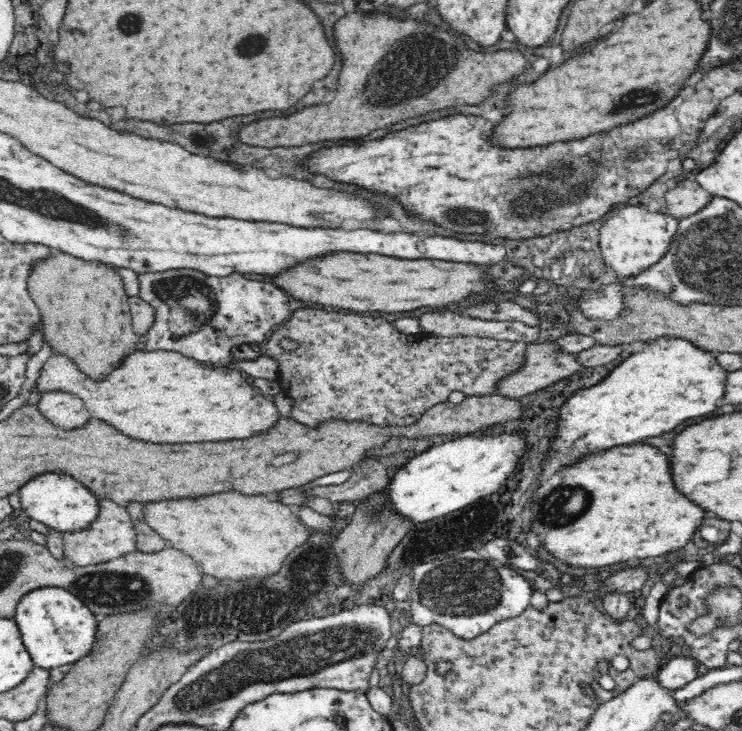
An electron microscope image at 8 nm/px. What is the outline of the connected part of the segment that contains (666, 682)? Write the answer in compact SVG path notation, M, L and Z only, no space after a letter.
M678 655L672 657L672 660L669 660L654 678L660 690L675 691L688 684L696 675L694 661L686 656Z

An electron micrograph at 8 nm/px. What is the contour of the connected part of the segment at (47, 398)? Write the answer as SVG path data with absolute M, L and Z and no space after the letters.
M68 394L42 395L37 409L52 425L65 431L80 428L90 420L82 400Z

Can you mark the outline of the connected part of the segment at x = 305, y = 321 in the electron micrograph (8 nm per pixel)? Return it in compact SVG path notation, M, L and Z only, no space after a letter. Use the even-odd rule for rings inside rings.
M296 309L289 319L286 319L282 323L278 323L274 326L271 336L267 337L266 340L266 355L270 357L270 360L274 360L278 364L278 382L280 381L281 390L286 393L292 400L294 400L294 405L291 409L292 416L295 422L302 424L310 428L322 427L324 424L328 423L342 423L342 424L352 424L352 423L366 423L368 426L381 428L387 432L385 434L384 440L380 444L369 445L368 448L364 448L362 452L363 459L370 461L376 461L384 463L384 474L388 477L388 480L395 478L395 474L400 472L401 468L415 456L418 456L421 452L427 451L430 447L436 445L435 435L430 434L420 434L420 435L408 435L404 429L400 428L410 428L416 423L419 423L420 419L423 419L427 415L435 404L443 403L448 401L448 396L451 392L455 390L460 390L464 392L466 396L478 396L478 395L492 395L499 392L500 384L504 384L506 380L510 379L512 375L519 374L520 371L524 370L524 365L527 364L527 352L528 345L524 342L510 342L510 341L500 341L488 336L466 336L466 335L456 335L456 336L436 336L432 338L430 332L422 331L418 334L406 335L398 331L394 326L392 326L392 320L385 320L384 318L372 318L372 316L356 316L356 314L338 314L338 312L327 312L323 310L311 309ZM282 340L290 340L296 344L294 350L284 350L280 346Z

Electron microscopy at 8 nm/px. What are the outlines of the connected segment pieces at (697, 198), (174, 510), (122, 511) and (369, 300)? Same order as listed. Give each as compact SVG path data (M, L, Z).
M679 180L673 188L668 188L665 192L666 212L681 219L700 212L713 197L698 181Z
M238 490L205 493L204 496L165 497L162 500L146 500L141 503L141 514L144 522L156 534L160 535L167 544L176 550L190 556L198 572L210 574L216 578L232 578L242 580L246 576L264 576L276 572L284 562L284 556L294 550L294 546L306 542L308 532L300 526L298 518L294 516L295 509L275 501L270 495L248 495Z
M96 496L96 516L84 528L76 528L63 532L63 554L76 565L95 566L126 552L136 550L134 529L129 512L121 504L108 496Z
M332 252L306 258L268 280L273 287L300 303L326 304L326 307L358 312L408 312L420 306L446 306L468 294L485 291L482 272L476 266L444 264L440 260L392 260L388 256L360 256L354 252Z

